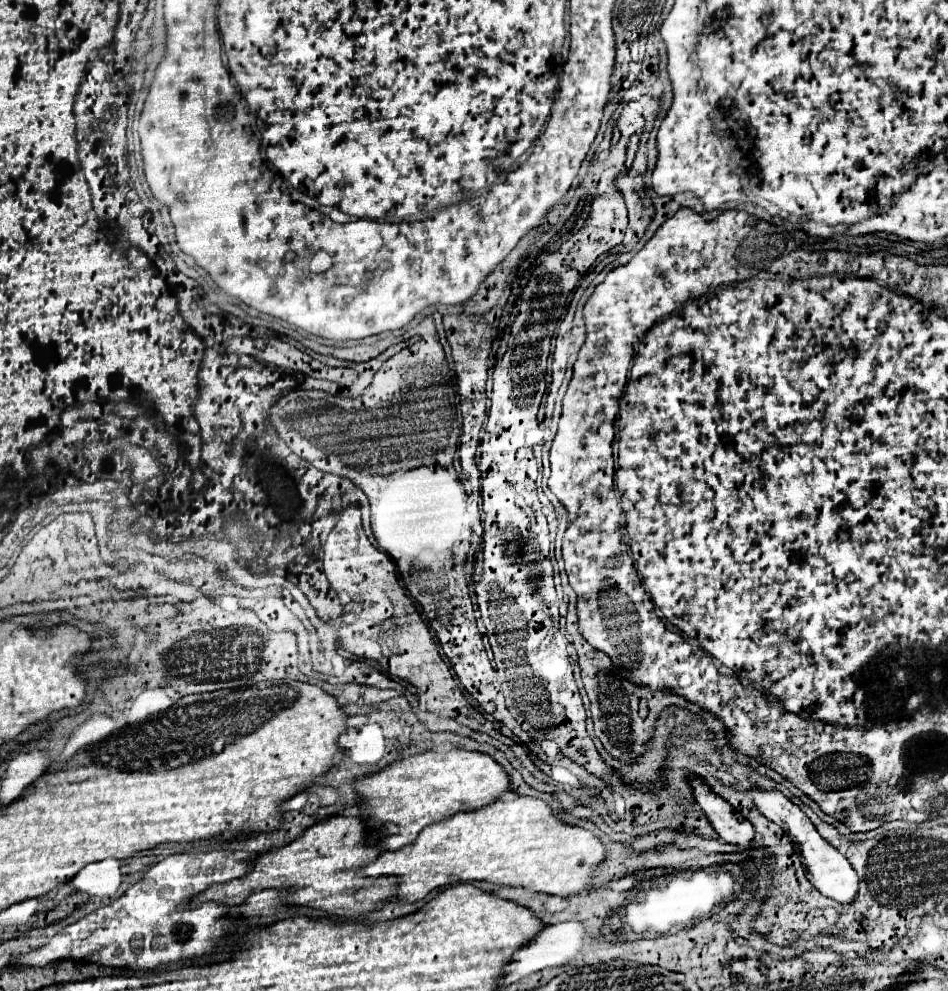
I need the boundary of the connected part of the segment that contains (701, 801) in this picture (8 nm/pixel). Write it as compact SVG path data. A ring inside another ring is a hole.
M692 777L690 783L698 807L706 813L720 839L742 849L750 849L754 841L754 827L750 825L750 821L746 821L738 811L734 811L722 797L714 795L702 779Z

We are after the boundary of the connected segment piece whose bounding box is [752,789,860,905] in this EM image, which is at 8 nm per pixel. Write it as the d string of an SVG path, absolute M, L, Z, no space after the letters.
M754 789L752 795L754 795L754 803L756 803L758 811L760 811L766 819L770 819L770 821L774 821L776 825L780 825L780 827L784 829L784 833L790 837L790 843L794 845L794 851L796 851L798 857L800 857L800 863L802 863L802 867L804 867L804 871L806 871L808 881L812 881L812 885L814 885L824 897L828 897L828 899L832 899L832 901L838 901L838 903L842 903L842 905L856 901L858 883L860 883L856 871L852 869L852 865L848 863L848 859L846 859L842 853L838 853L830 843L826 843L826 841L818 835L816 827L814 827L812 821L802 813L802 809L800 809L798 805L794 805L790 799L786 799L780 791Z

